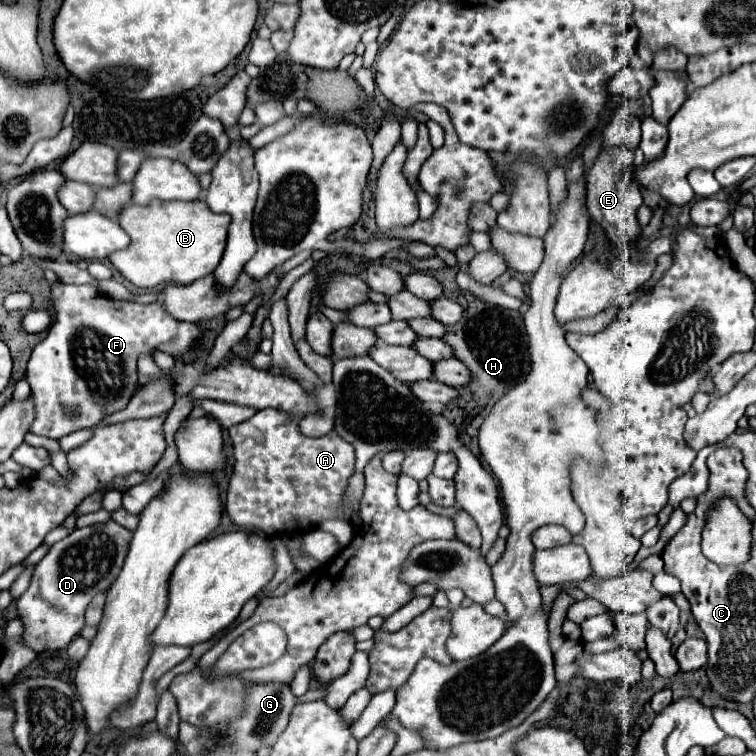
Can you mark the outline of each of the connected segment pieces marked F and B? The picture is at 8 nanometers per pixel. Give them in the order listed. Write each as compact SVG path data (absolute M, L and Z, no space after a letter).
M53 283L51 285L51 297L53 297L53 307L57 311L55 315L55 323L49 327L49 335L33 349L31 353L31 359L29 359L29 365L27 365L27 381L31 385L31 397L33 397L33 403L35 403L35 419L31 423L31 433L35 435L43 435L43 437L51 437L51 439L61 439L77 429L89 429L89 427L95 427L97 423L101 423L107 415L111 413L117 413L121 409L127 407L127 403L131 401L131 397L135 395L137 391L137 357L143 355L143 353L153 353L155 349L171 355L171 357L181 357L185 355L189 349L195 347L195 343L199 341L199 333L201 333L201 327L197 323L187 323L187 321L177 321L175 317L171 317L165 309L163 309L163 303L151 303L151 305L141 305L141 303L129 303L129 301L115 301L115 299L109 299L105 297L103 293L95 291L91 285L65 285L65 283Z
M153 201L149 207L127 205L119 225L133 241L127 249L109 255L109 261L135 287L153 289L169 283L189 285L213 273L225 251L229 217L213 213L205 201Z

